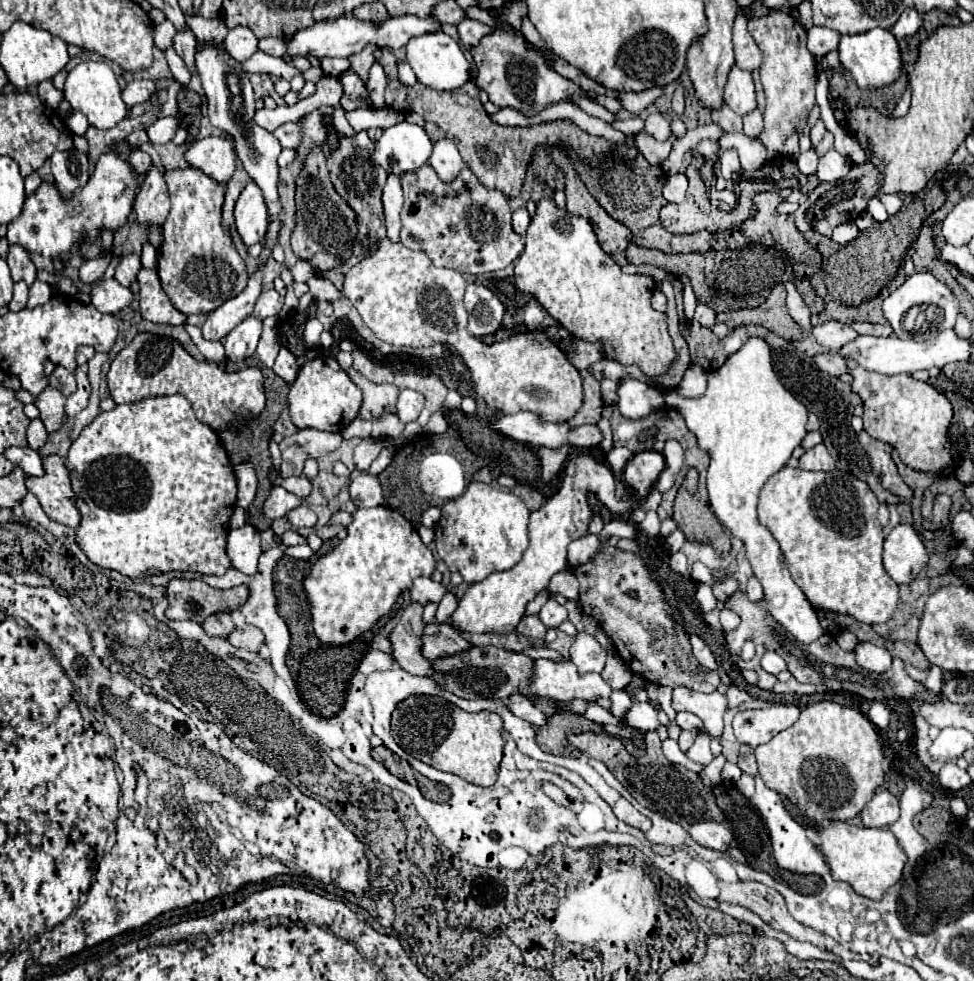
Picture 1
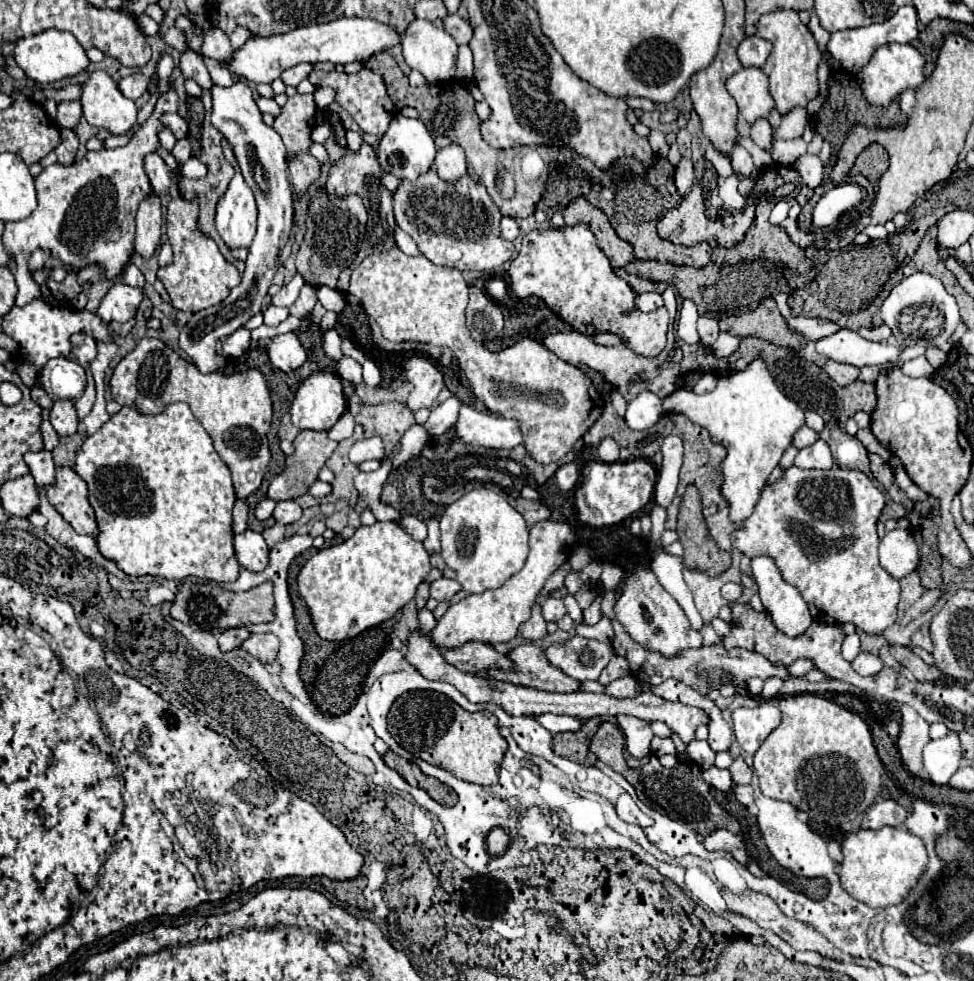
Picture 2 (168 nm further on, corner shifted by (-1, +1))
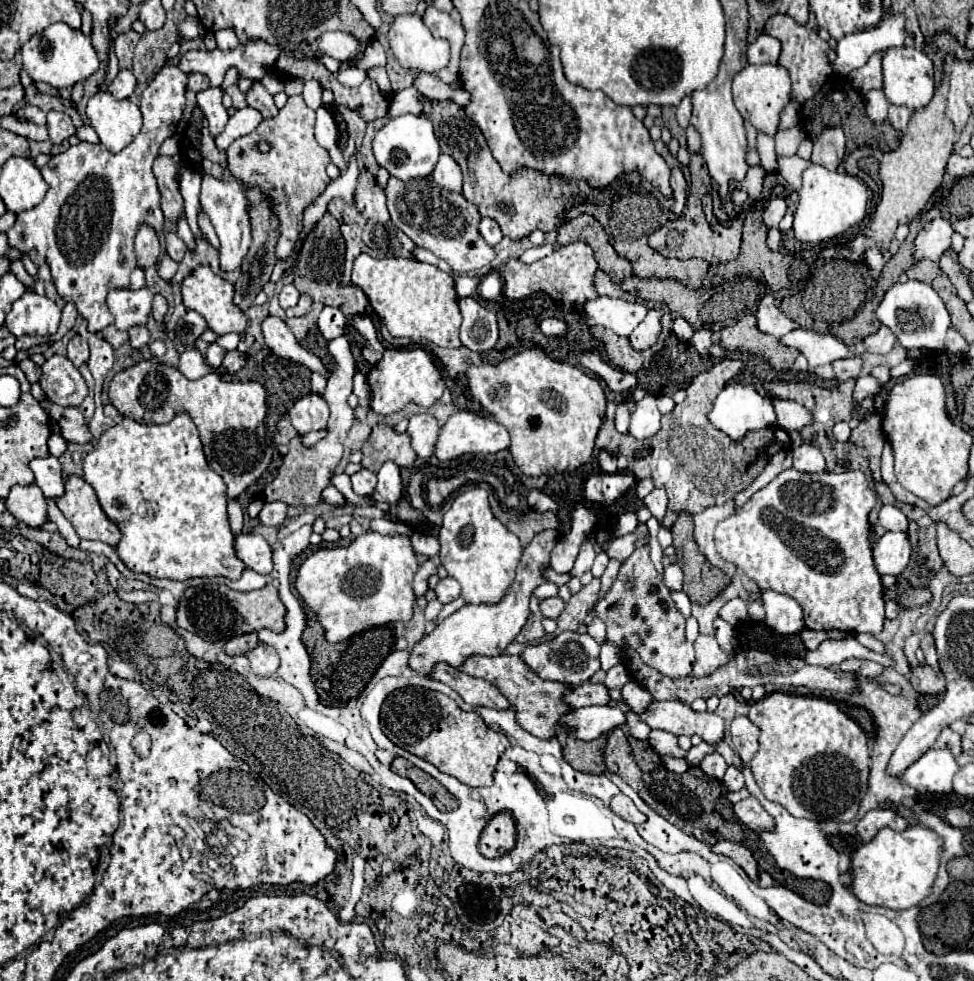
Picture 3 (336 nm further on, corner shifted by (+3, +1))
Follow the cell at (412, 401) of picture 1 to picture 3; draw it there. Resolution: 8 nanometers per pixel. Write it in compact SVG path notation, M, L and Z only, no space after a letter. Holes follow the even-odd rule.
M413 348L413 350L385 350L383 358L373 366L373 370L367 376L369 386L371 386L371 408L383 416L393 414L403 408L407 402L415 402L417 406L429 408L435 400L441 398L445 390L445 382L441 380L439 370L431 362L431 356L423 348ZM391 376L393 382L387 382Z

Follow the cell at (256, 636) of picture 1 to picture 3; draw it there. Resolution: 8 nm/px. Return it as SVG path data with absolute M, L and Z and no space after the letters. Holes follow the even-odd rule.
M259 642L251 652L247 652L251 668L257 676L273 676L277 670L277 652L273 646Z

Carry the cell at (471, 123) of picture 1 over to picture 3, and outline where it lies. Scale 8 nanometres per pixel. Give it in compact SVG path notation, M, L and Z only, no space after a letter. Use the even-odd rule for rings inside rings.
M421 96L423 104L423 118L429 118L435 126L435 136L439 138L441 152L451 154L461 170L463 170L463 196L479 206L479 212L483 216L493 218L505 236L509 238L523 238L529 236L533 228L539 228L543 232L551 230L553 226L559 226L563 220L559 214L579 202L579 190L577 182L569 180L559 174L543 174L535 168L521 168L513 174L505 174L497 160L487 150L485 138L481 130L467 118L463 106L455 104L453 100L429 100Z

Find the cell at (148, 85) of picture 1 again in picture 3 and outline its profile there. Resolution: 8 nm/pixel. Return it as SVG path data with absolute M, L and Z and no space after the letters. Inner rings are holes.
M119 70L119 74L115 76L115 80L111 82L111 86L107 88L117 100L125 100L129 98L137 88L137 80L133 76L131 70Z

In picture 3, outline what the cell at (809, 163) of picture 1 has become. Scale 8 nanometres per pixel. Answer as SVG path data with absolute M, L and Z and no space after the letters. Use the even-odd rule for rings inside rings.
M811 164L803 172L803 186L799 190L799 206L793 220L793 232L797 240L817 244L849 230L859 220L863 220L865 212L867 186L857 176L831 172L819 164Z

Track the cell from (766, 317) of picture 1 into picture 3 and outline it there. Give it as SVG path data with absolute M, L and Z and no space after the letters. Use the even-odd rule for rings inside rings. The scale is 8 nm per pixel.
M747 314L731 328L713 332L713 342L725 346L727 350L749 350L765 356L775 370L789 370L799 356L799 350L789 348L779 342L779 338L765 334L757 328L755 314Z

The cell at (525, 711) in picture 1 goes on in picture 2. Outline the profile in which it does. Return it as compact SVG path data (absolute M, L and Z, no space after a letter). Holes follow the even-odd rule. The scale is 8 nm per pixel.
M541 714L537 716L541 726L545 726L551 734L559 732L577 732L581 728L581 720L575 716L559 716L559 714Z

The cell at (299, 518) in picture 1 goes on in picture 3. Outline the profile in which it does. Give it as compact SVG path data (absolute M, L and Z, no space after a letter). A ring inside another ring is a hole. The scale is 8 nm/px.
M269 502L259 512L259 520L265 526L281 526L287 518L287 506L283 502Z

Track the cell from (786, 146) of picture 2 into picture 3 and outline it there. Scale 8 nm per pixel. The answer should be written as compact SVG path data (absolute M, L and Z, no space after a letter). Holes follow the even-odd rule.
M747 64L735 78L733 78L733 100L741 116L751 122L759 132L765 132L767 136L775 136L779 112L789 102L791 94L791 80L787 70L783 70L777 64Z

